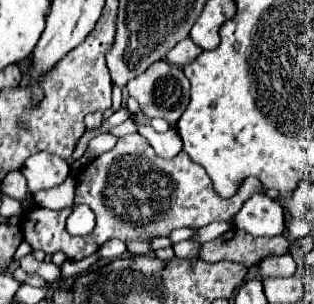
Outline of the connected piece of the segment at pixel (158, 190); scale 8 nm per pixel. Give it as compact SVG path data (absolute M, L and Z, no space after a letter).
M139 133L121 137L117 145L107 151L107 155L101 155L93 159L89 167L83 167L77 173L75 181L75 205L89 205L93 209L97 221L95 229L89 235L73 237L65 229L65 221L73 209L51 211L33 205L29 213L23 213L21 221L23 237L27 231L25 241L31 245L31 249L41 249L47 255L63 251L69 259L79 261L95 253L109 239L149 241L155 237L167 237L173 229L181 227L199 229L213 221L225 221L233 225L235 215L243 207L243 203L251 195L263 191L261 181L249 177L241 183L233 199L217 199L207 171L201 165L193 163L189 155L185 155L185 151L165 161L155 155L153 147Z

